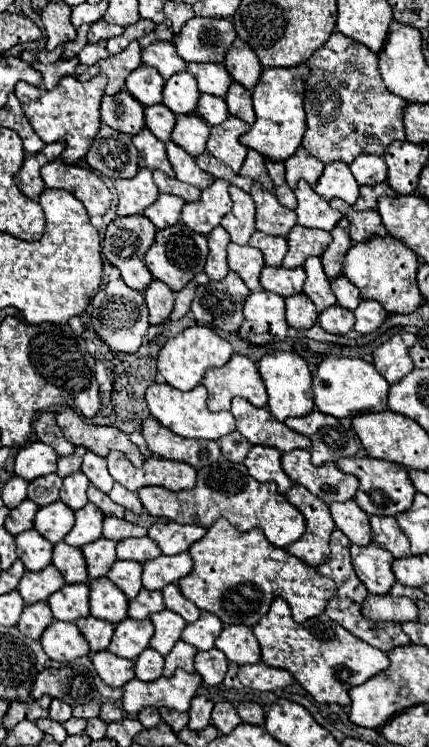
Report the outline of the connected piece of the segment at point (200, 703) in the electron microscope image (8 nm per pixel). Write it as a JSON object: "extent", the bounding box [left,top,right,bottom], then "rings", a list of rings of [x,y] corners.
{"extent":[189,695,213,731],"rings":[[[197,695],[191,699],[191,709],[189,709],[189,729],[201,731],[211,723],[211,711],[213,711],[213,701],[209,701],[203,695]]]}

